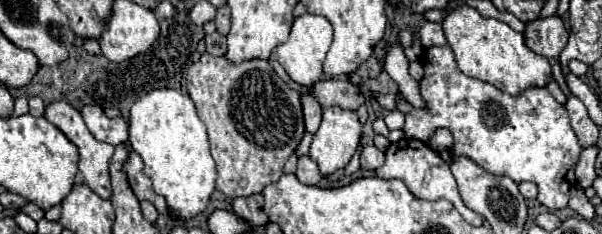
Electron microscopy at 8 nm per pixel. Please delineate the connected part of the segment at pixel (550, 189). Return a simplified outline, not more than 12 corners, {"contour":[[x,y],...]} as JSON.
{"contour":[[424,51],[428,111],[407,139],[436,127],[456,155],[568,205],[582,145],[546,87],[516,97]]}

